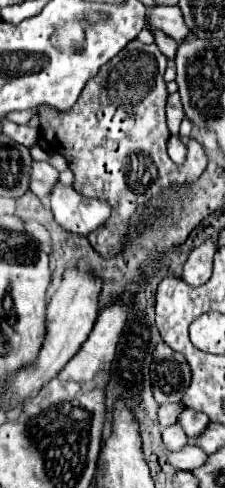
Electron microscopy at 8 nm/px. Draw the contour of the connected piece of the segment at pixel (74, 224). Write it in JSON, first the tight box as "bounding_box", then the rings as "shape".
{"bounding_box":[50,183,110,237],"shape":[[[56,183],[50,193],[52,213],[56,223],[76,237],[88,237],[92,231],[106,225],[110,207],[104,199],[88,199],[76,193],[72,187]]]}

